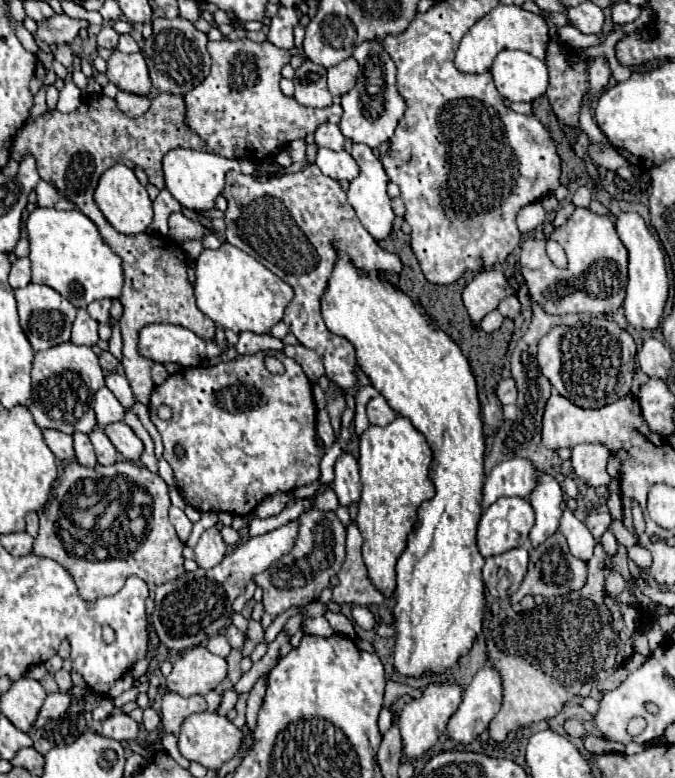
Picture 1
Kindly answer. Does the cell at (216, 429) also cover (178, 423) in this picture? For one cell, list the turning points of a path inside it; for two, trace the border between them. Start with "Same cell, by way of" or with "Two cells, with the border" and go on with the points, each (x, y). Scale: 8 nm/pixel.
Same cell, by way of (178, 431)

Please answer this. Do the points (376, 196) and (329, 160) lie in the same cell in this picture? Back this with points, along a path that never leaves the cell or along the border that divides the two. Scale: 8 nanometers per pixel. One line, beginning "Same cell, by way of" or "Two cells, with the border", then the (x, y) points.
Two cells, with the border (350, 153), (350, 155), (352, 155), (352, 157), (356, 160), (356, 163), (360, 168), (360, 174), (355, 179), (352, 179), (352, 181), (350, 181)

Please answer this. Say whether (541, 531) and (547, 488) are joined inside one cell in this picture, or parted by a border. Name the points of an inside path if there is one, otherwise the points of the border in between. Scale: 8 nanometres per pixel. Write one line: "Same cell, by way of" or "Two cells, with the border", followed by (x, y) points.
Same cell, by way of (547, 524), (551, 501)

